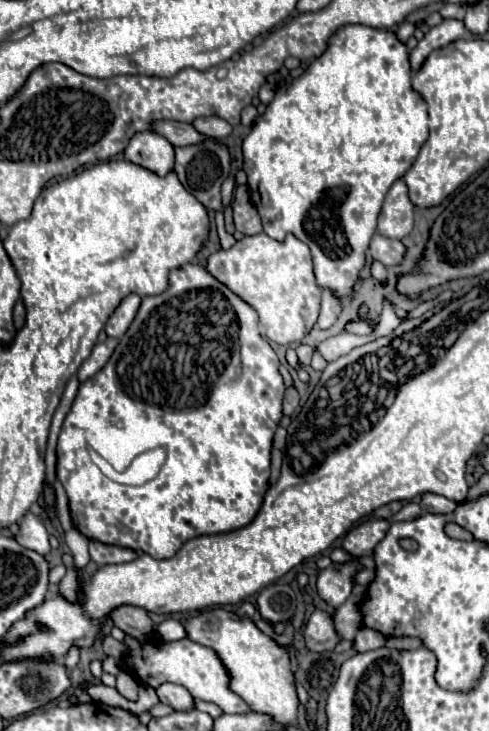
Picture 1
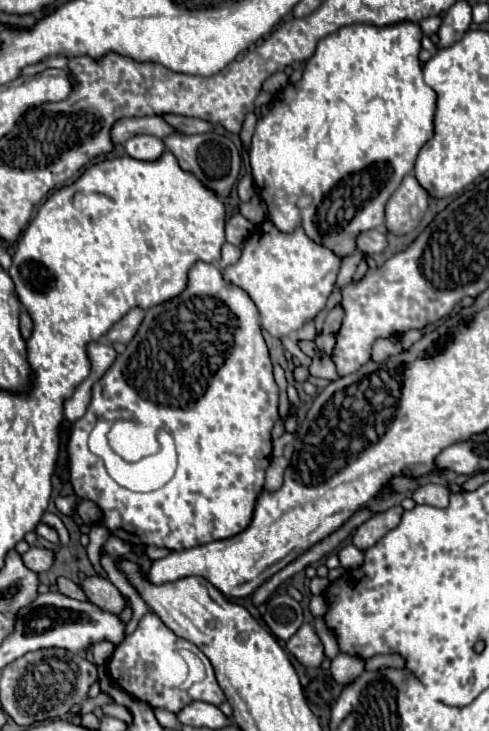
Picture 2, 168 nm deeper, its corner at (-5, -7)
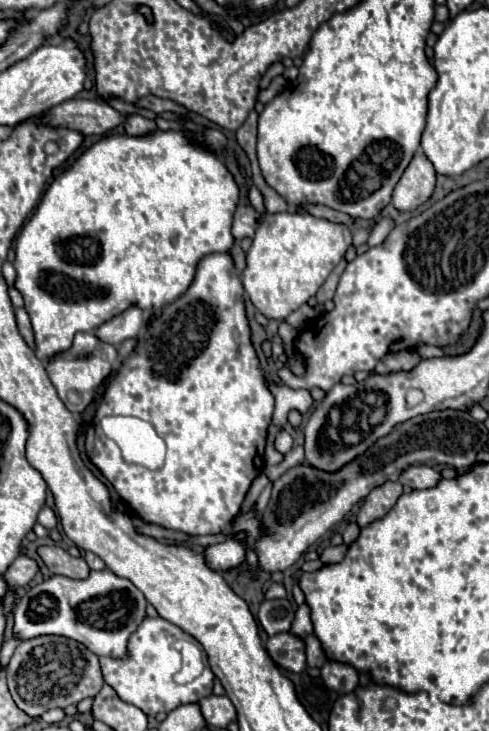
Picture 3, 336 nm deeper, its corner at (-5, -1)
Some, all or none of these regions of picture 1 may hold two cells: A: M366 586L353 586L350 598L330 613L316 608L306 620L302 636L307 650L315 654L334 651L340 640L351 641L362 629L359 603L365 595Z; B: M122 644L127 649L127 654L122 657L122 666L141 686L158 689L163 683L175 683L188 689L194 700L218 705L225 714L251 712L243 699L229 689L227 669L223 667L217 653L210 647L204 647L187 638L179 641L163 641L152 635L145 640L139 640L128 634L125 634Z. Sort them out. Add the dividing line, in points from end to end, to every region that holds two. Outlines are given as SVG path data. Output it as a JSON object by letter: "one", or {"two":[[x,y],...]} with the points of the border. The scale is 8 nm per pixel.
{"A":{"two":[[330,613],[333,628],[340,639]]},"B":"one"}

